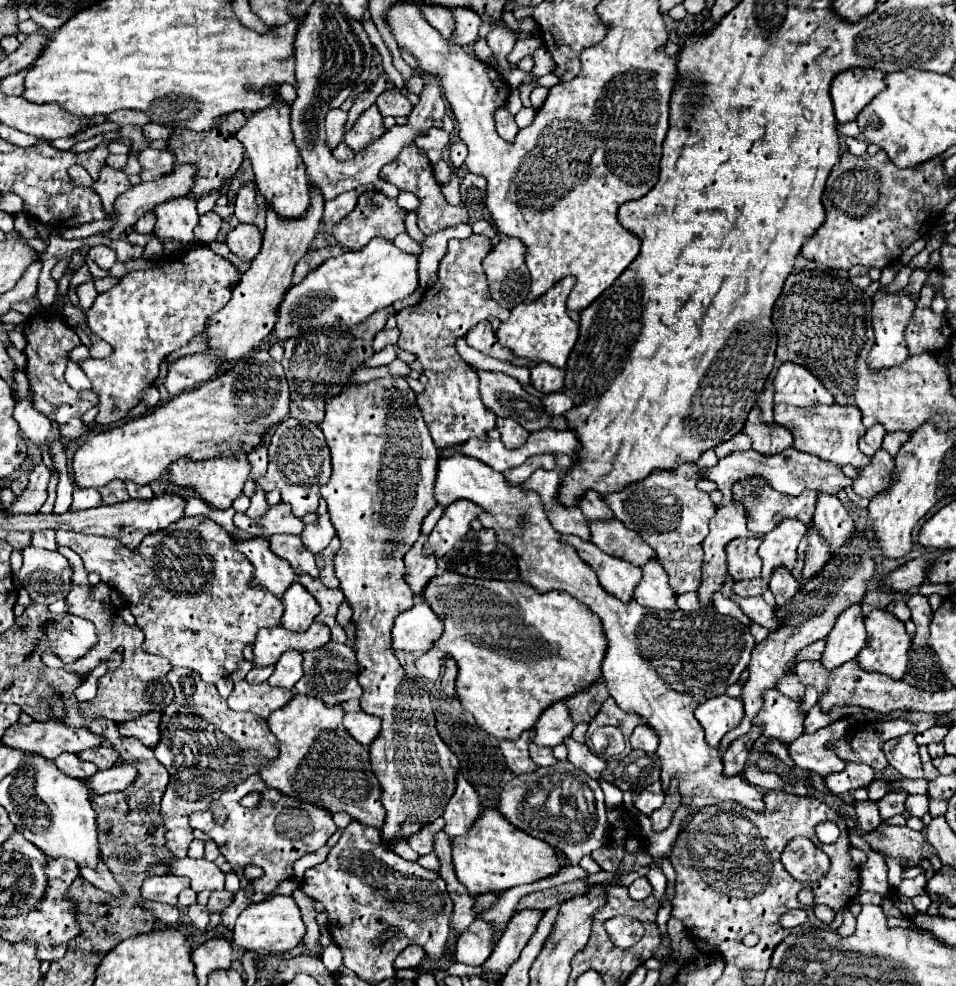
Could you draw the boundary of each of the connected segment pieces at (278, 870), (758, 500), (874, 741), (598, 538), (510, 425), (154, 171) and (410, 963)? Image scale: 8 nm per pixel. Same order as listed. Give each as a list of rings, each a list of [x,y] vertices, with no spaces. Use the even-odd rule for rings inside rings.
[[[258,774],[248,776],[244,782],[240,782],[236,788],[226,790],[222,794],[222,806],[228,810],[228,820],[226,824],[218,826],[212,820],[212,812],[204,810],[204,812],[194,812],[190,814],[190,826],[196,830],[206,832],[220,848],[222,856],[230,862],[230,866],[234,868],[234,872],[240,878],[240,892],[236,894],[236,898],[232,900],[232,904],[222,912],[222,926],[226,930],[234,928],[234,920],[236,916],[250,904],[264,900],[268,894],[272,894],[276,890],[276,886],[284,880],[288,880],[290,876],[294,876],[294,862],[310,852],[316,852],[318,848],[322,848],[326,844],[326,840],[336,832],[336,824],[332,820],[332,816],[328,812],[322,812],[318,808],[314,808],[312,804],[302,804],[300,800],[294,798],[286,798],[270,788],[266,788],[262,784],[262,780],[258,780]],[[248,792],[260,792],[260,802],[256,808],[244,808],[240,806],[240,800],[244,794]],[[248,864],[260,866],[264,870],[264,876],[260,880],[254,880],[254,896],[244,898],[244,888],[248,884],[248,880],[244,878],[244,868]]]
[[[744,480],[734,484],[734,500],[744,502],[748,510],[748,530],[754,534],[768,534],[778,526],[784,518],[796,518],[802,524],[810,524],[818,500],[818,492],[802,492],[800,496],[786,496],[780,492],[774,492],[764,480]]]
[[[904,712],[900,718],[892,718],[892,720],[864,720],[864,722],[856,722],[848,728],[846,736],[840,738],[834,744],[826,744],[830,750],[834,750],[842,760],[850,760],[850,762],[858,762],[858,764],[868,764],[874,770],[884,770],[888,766],[888,760],[884,758],[882,746],[886,740],[898,738],[902,734],[920,734],[932,726],[938,724],[938,714],[926,714],[926,712]]]
[[[590,520],[592,542],[610,556],[622,558],[638,568],[646,562],[656,560],[656,552],[638,536],[638,532],[628,530],[620,520],[608,522],[592,522]]]
[[[498,418],[496,428],[498,428],[498,432],[502,434],[504,446],[510,448],[510,450],[512,450],[512,448],[520,448],[520,446],[526,442],[528,434],[530,434],[530,432],[526,432],[516,420],[502,420],[502,418]]]
[[[146,148],[138,154],[138,158],[140,158],[140,164],[144,168],[144,172],[140,176],[142,180],[158,180],[174,168],[174,154],[168,150]]]
[[[410,946],[410,948],[404,948],[400,954],[398,954],[398,958],[396,958],[396,962],[394,962],[394,968],[418,968],[420,966],[420,962],[426,958],[426,952],[422,950],[422,948],[418,948],[418,946]]]

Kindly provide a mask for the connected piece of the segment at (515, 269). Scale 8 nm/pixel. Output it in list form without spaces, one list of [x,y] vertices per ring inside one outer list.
[[[502,238],[482,262],[488,292],[500,306],[512,310],[526,302],[530,276],[524,264],[524,244],[518,238]]]

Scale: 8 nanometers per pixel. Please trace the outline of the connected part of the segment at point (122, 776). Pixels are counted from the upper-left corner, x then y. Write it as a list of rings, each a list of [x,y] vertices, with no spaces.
[[[116,764],[114,768],[108,768],[106,772],[96,772],[90,778],[90,784],[86,784],[94,794],[110,794],[110,792],[122,792],[126,790],[138,776],[138,770],[132,764]]]

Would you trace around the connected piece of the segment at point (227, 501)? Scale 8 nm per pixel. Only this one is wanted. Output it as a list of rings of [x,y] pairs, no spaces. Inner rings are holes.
[[[246,456],[238,458],[212,458],[202,462],[192,460],[178,460],[168,468],[168,482],[180,488],[192,488],[212,510],[226,510],[232,506],[234,498],[242,494],[244,482],[250,474],[250,464]]]

